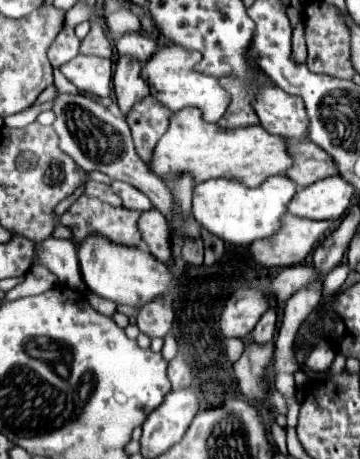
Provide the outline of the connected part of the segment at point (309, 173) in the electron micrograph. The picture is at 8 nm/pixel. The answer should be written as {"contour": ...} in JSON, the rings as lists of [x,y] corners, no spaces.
{"contour":[[[294,140],[288,144],[288,150],[294,156],[294,166],[286,172],[286,176],[292,178],[298,188],[306,188],[326,176],[338,174],[334,160],[330,160],[330,156],[310,140]]]}

